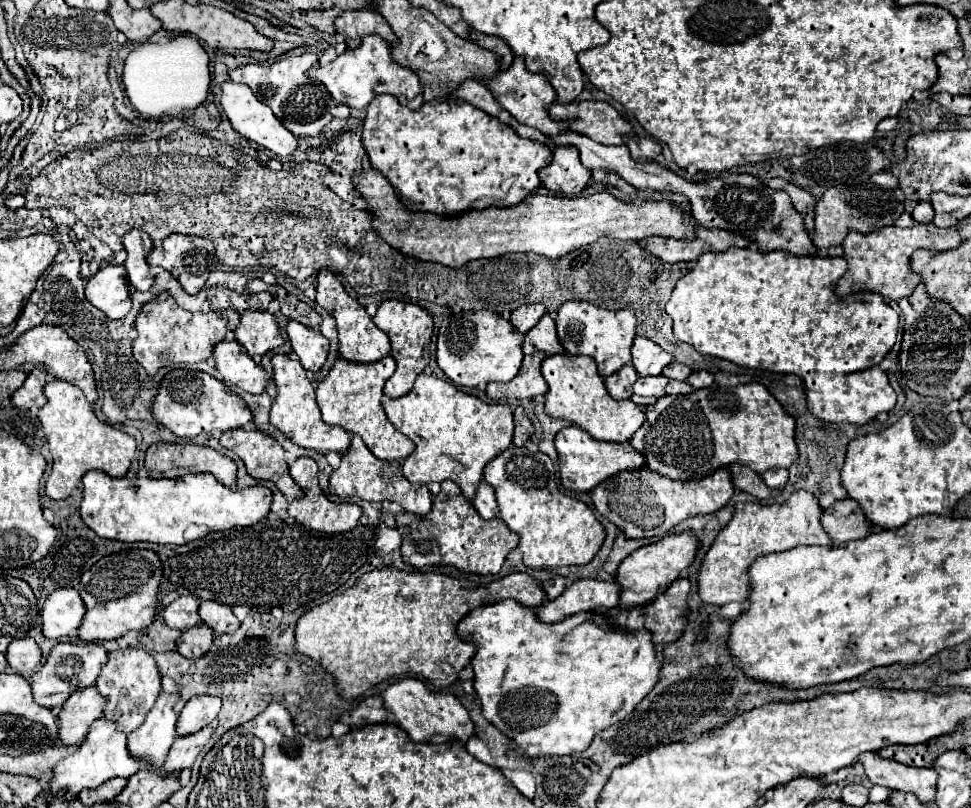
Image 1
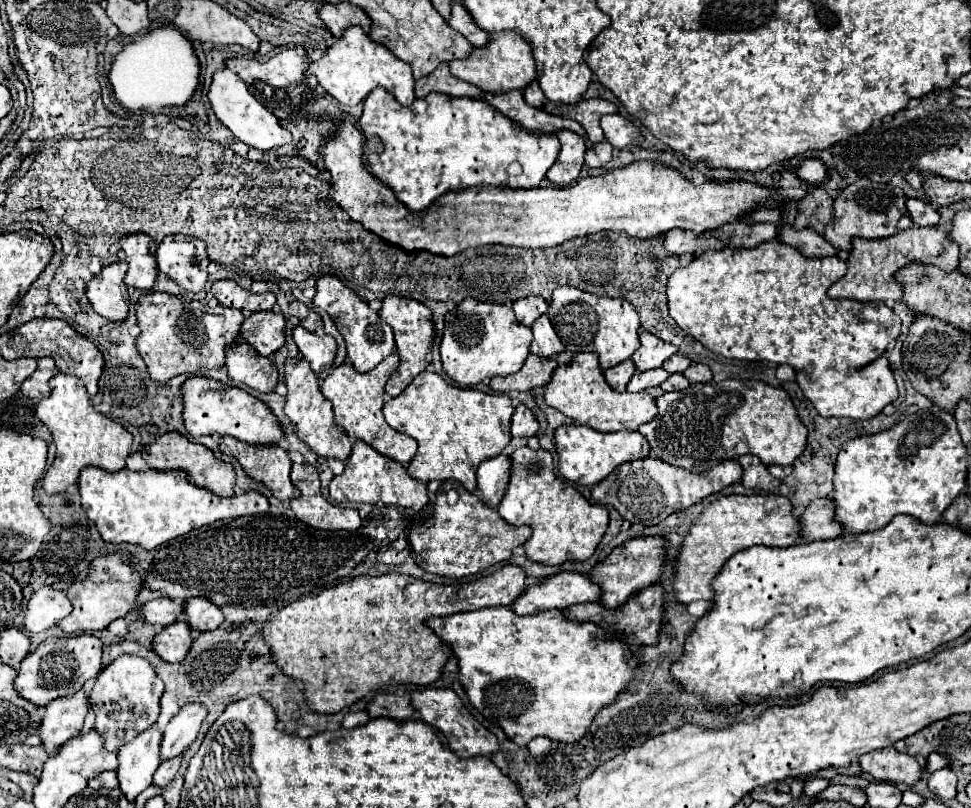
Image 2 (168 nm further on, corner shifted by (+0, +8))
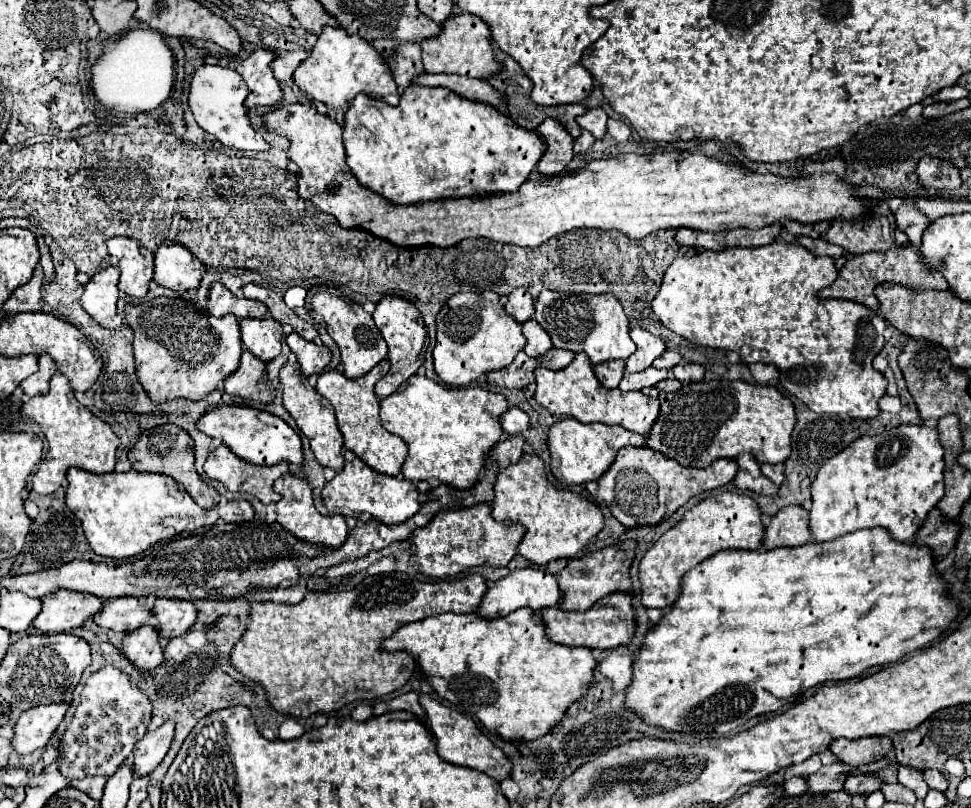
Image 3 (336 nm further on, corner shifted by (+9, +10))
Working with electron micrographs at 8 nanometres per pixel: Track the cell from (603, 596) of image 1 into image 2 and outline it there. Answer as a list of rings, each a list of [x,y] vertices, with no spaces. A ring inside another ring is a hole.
[[[559,572],[543,582],[529,584],[529,588],[513,602],[513,612],[517,614],[539,614],[543,610],[565,610],[579,602],[597,602],[601,598],[601,588],[587,576],[579,572]]]

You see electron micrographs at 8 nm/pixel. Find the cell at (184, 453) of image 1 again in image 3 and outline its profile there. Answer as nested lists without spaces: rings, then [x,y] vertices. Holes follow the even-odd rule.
[[[162,424],[148,432],[142,432],[138,442],[130,448],[128,458],[132,462],[132,468],[138,472],[158,472],[158,474],[166,474],[166,476],[174,478],[178,484],[182,484],[186,488],[186,492],[202,508],[212,508],[220,500],[220,494],[210,484],[206,484],[194,468],[194,440],[190,438],[190,434],[186,430],[182,430],[174,424]]]

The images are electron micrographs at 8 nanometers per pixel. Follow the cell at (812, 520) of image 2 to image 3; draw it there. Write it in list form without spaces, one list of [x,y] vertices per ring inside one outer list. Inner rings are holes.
[[[786,506],[766,524],[762,548],[772,550],[778,546],[804,546],[808,540],[808,512],[802,506]]]

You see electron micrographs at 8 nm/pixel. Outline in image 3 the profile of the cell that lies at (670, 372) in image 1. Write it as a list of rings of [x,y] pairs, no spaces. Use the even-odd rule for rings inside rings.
[[[666,350],[660,358],[656,358],[654,360],[654,368],[664,368],[664,370],[670,370],[670,368],[674,368],[678,362],[682,360],[682,356],[678,354],[678,352],[674,352],[674,350]]]

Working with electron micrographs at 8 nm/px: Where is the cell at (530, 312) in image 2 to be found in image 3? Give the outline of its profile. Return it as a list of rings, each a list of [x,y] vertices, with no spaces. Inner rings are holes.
[[[516,288],[514,292],[510,292],[504,308],[520,324],[524,324],[526,320],[530,320],[534,316],[534,300],[528,294],[528,290],[524,290],[524,288]]]

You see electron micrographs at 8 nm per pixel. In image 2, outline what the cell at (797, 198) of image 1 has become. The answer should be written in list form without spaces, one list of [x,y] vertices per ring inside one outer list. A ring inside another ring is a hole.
[[[815,188],[807,192],[807,196],[797,202],[795,228],[813,228],[819,234],[823,234],[825,224],[833,216],[831,204],[833,204],[833,198],[823,188]]]

